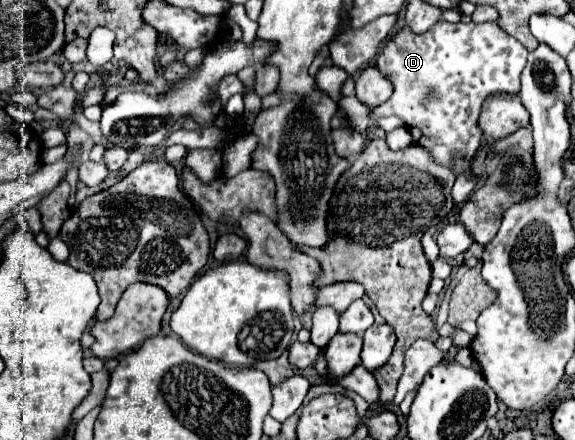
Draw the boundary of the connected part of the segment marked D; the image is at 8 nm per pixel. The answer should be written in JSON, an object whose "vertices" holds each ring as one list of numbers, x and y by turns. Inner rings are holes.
{"vertices":[[436,22,424,34,414,34,410,32,410,28,404,28,384,46,384,50,376,60,378,70,392,82,394,92,384,104,372,110,370,114,372,124,361,134,365,140,368,140,368,134,378,128,376,126,378,118,398,116,404,120,410,134,414,136,414,144,430,150,430,154,436,158,438,164,444,164,448,168,454,168,454,166,468,168,482,142,482,130,478,128,482,102,486,100,486,96,494,92,518,94,520,74,522,74,522,68,526,66,526,56,528,56,528,50,518,40,502,32,502,28,498,28,496,22,484,22,484,24]]}

